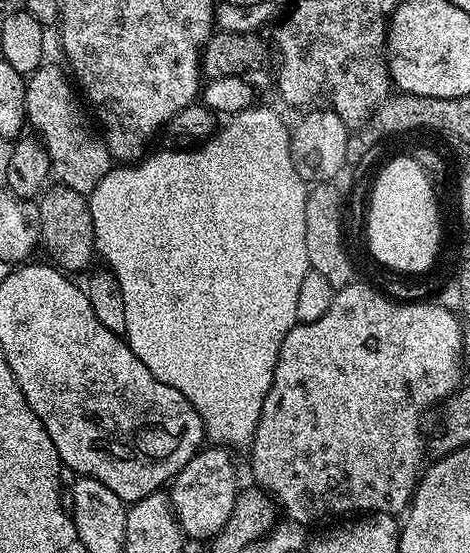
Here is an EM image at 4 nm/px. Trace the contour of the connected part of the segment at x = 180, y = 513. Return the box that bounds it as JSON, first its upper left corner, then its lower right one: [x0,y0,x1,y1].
[169,445,239,537]

